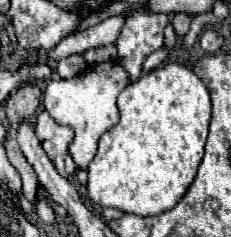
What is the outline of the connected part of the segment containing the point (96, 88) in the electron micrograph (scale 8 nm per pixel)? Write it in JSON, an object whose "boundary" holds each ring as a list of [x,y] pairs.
{"boundary":[[[105,61],[101,65],[87,67],[83,73],[75,75],[73,79],[53,79],[45,93],[43,105],[45,111],[61,125],[69,125],[75,131],[75,137],[69,145],[69,153],[75,161],[75,169],[85,169],[95,157],[97,143],[105,131],[109,131],[119,121],[117,109],[117,95],[131,83],[129,73],[117,61]]]}

